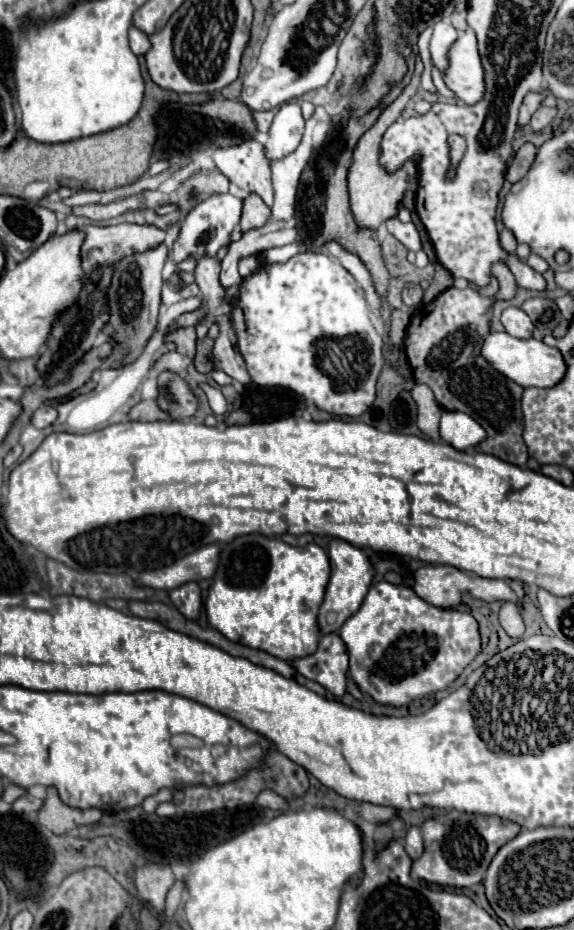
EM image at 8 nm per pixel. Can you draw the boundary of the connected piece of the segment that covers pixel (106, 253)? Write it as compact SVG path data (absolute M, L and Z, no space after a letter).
M118 224L118 226L82 226L84 242L80 248L80 260L82 268L88 272L88 268L96 268L96 264L116 264L122 260L122 256L128 256L132 252L144 252L144 248L154 248L156 244L164 242L164 232L154 226L140 226L140 224Z

